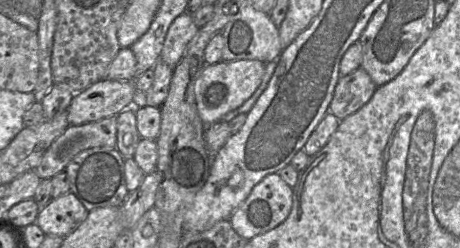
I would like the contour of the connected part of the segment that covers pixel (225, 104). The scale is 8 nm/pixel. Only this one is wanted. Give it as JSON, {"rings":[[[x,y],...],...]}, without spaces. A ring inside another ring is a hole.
{"rings":[[[259,60],[220,61],[206,65],[195,90],[200,119],[205,125],[221,121],[222,117],[240,107],[256,91],[265,71],[265,63]]]}

